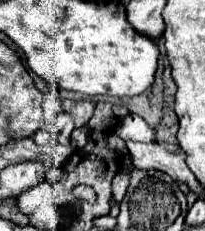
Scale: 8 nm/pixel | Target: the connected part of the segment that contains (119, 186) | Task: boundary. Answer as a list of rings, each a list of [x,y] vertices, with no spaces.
[[[118,173],[114,179],[112,179],[112,197],[116,203],[122,201],[124,193],[126,193],[126,187],[128,187],[128,177],[124,173]]]

